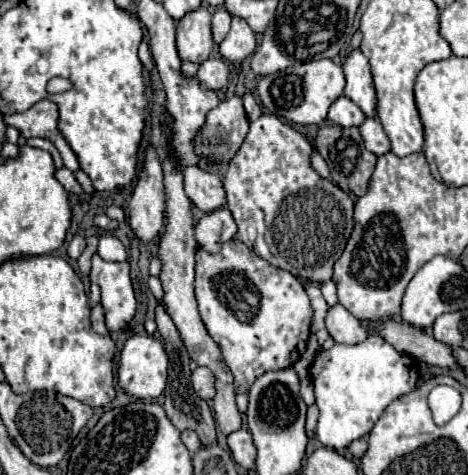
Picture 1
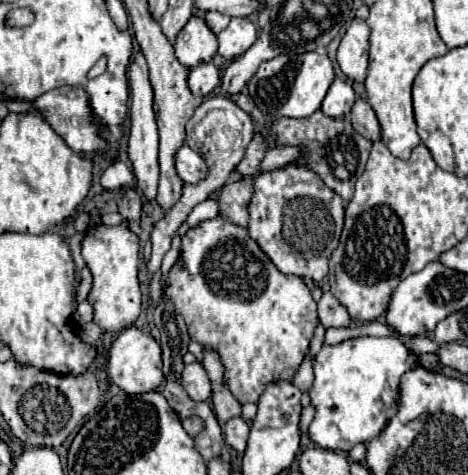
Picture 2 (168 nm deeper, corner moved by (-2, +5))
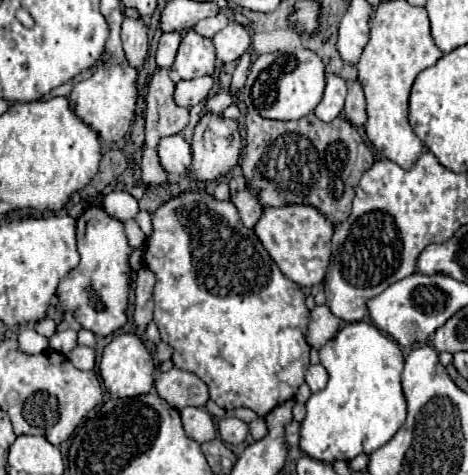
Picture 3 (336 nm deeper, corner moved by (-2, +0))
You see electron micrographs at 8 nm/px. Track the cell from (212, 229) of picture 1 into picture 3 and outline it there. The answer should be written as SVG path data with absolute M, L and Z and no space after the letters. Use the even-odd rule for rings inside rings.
M243 188L231 198L231 202L237 206L237 210L241 214L241 222L247 228L253 228L263 212L261 206L257 204L257 196L253 196L253 192L249 192L249 188Z

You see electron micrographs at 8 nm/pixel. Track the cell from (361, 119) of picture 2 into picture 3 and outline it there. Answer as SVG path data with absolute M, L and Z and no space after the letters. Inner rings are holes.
M353 80L349 84L347 100L345 100L345 114L347 114L347 120L353 126L363 126L365 124L365 96L363 96L359 80Z

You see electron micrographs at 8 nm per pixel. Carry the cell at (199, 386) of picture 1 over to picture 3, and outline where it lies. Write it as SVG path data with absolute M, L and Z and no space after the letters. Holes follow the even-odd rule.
M179 368L161 372L155 380L155 390L169 406L177 410L183 410L187 406L205 406L209 400L205 382L199 376L193 376L193 372Z

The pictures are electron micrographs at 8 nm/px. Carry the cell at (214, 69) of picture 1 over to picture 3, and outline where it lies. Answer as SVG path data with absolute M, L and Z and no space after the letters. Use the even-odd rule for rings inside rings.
M203 76L203 78L193 78L193 80L179 80L175 84L175 104L183 108L191 108L199 102L203 102L213 88L213 78Z

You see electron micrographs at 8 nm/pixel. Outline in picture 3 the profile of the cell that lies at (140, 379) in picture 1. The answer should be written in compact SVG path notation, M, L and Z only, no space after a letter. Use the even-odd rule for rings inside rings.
M119 334L115 336L103 350L101 364L99 364L99 374L103 380L103 386L111 396L119 398L129 398L129 396L139 396L145 394L153 388L153 358L145 344L135 336L135 334Z

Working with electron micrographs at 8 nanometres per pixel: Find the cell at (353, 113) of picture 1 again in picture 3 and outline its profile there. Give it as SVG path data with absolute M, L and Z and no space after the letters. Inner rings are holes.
M327 74L325 82L327 82L325 94L323 94L323 100L315 108L315 116L323 122L331 122L343 112L347 82L343 78L339 78L337 74Z

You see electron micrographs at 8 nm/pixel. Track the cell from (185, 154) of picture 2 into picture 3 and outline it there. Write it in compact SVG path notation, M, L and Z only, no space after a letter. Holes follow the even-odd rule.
M173 134L173 136L165 136L159 140L157 144L157 156L159 162L163 166L163 170L169 174L181 174L187 170L187 166L191 166L193 154L189 144L183 140L181 134Z

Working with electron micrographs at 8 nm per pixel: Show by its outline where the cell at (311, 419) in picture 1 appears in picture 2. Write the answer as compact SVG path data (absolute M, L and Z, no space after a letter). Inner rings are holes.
M313 405L305 407L303 413L301 413L301 441L303 441L303 443L301 443L301 449L307 449L307 447L313 445L313 443L309 441L309 437L307 437L307 429L309 429L313 417L315 417L315 407L313 407Z

